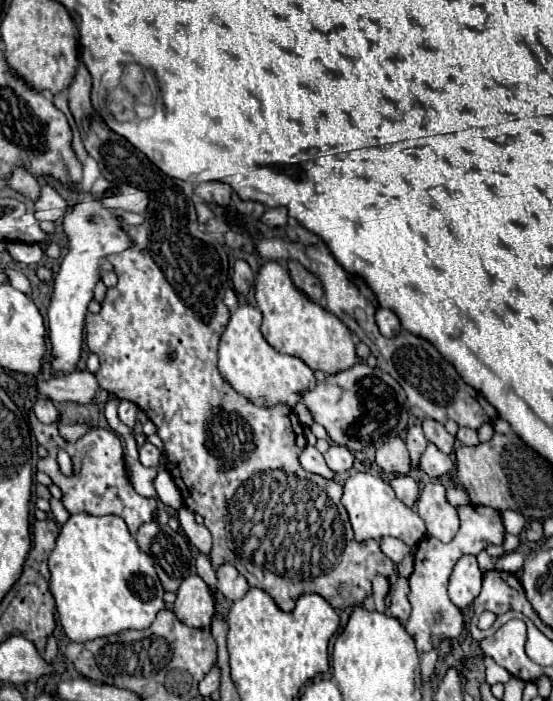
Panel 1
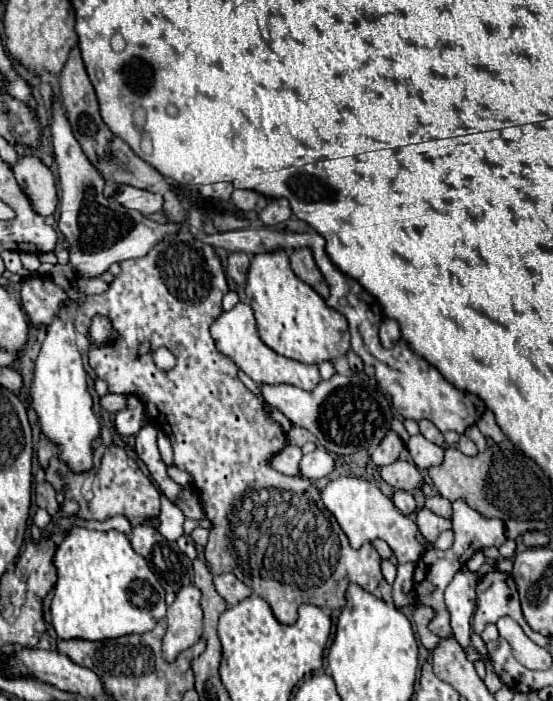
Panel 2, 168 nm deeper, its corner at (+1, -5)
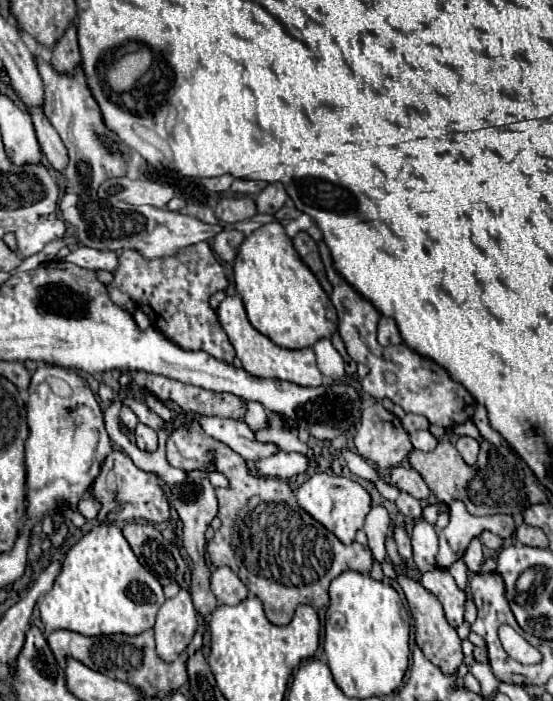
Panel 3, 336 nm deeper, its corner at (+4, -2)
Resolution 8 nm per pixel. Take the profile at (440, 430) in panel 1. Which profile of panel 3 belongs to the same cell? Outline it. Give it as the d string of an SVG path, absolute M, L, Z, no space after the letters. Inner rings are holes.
M406 414L402 418L402 426L406 432L416 432L416 430L426 430L428 428L428 420L420 414Z

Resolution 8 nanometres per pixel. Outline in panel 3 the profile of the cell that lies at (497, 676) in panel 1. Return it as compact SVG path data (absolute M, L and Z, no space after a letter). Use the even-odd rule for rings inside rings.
M436 568L436 570L428 572L428 574L422 574L420 582L424 584L426 590L436 594L436 598L444 606L444 614L446 614L448 624L452 628L458 628L464 622L464 600L466 600L466 594L456 586L454 578L446 570Z

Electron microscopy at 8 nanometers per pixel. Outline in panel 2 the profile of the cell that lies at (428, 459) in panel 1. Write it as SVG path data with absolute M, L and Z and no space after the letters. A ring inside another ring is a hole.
M415 435L409 439L409 455L417 463L419 469L429 469L443 463L443 447L427 441L423 435Z

